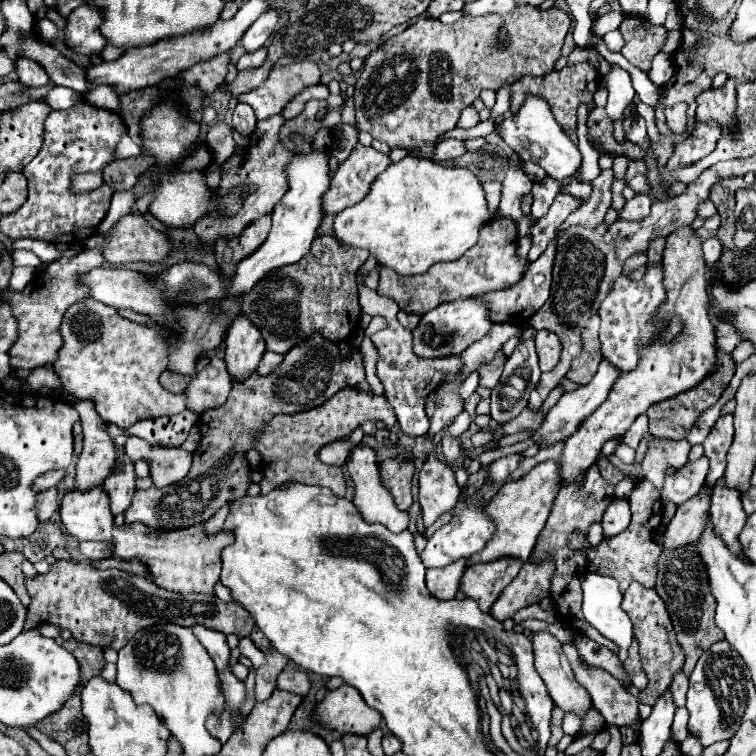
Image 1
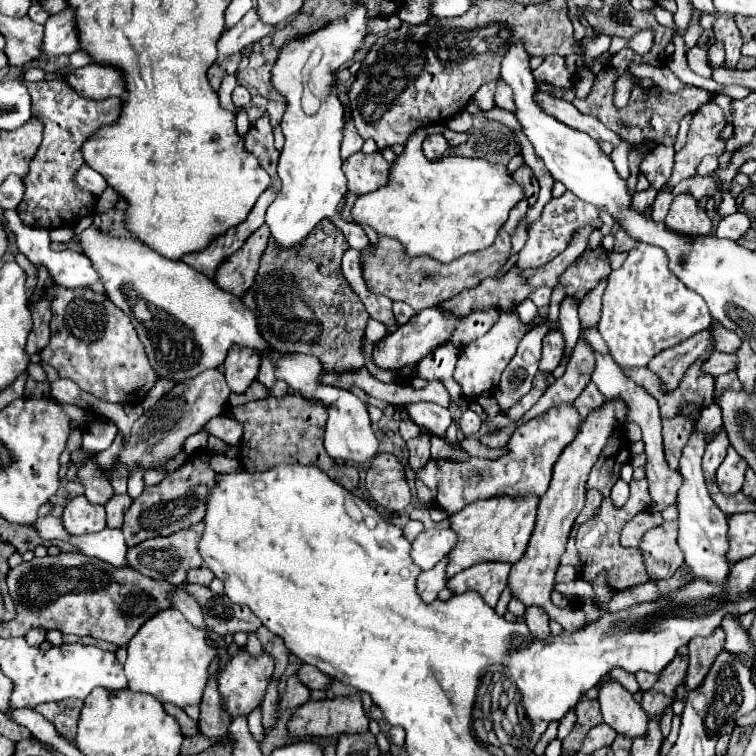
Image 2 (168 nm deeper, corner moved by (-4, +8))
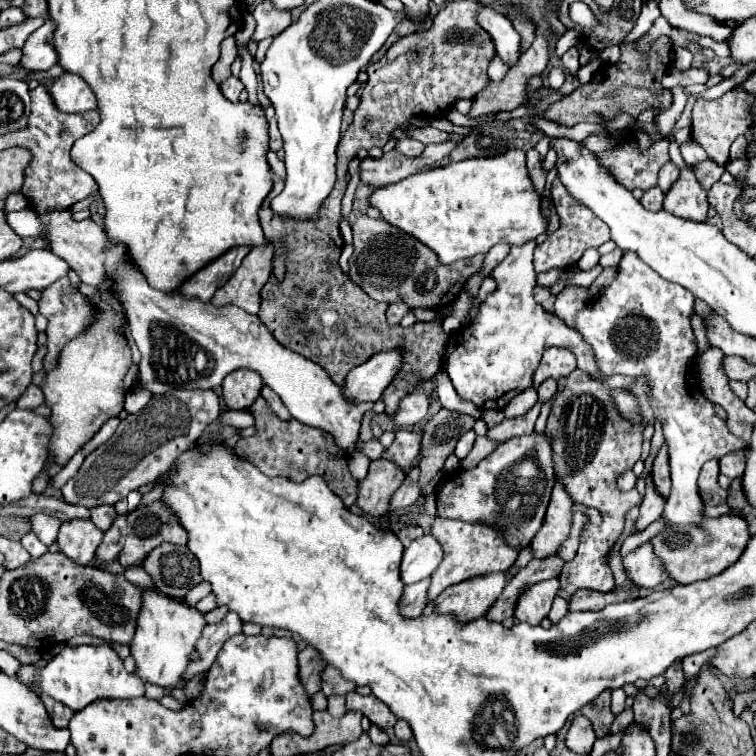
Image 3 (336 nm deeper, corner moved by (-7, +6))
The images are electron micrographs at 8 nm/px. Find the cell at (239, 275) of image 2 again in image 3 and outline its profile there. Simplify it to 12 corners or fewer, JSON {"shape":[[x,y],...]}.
{"shape":[[272,244],[254,246],[232,278],[212,296],[258,314],[268,282]]}

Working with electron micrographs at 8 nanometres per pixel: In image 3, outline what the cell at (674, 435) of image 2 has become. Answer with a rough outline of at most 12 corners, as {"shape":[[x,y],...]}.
{"shape":[[668,446],[656,454],[654,484],[662,496],[670,494]]}

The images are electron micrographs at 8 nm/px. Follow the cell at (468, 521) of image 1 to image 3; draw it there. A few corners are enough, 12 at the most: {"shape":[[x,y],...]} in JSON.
{"shape":[[432,534],[416,538],[404,550],[402,580],[428,578],[444,550]]}

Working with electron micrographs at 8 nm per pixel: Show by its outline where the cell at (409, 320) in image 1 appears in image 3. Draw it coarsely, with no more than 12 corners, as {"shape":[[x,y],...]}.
{"shape":[[404,302],[390,304],[386,318],[390,326],[400,324],[400,320],[410,312]]}

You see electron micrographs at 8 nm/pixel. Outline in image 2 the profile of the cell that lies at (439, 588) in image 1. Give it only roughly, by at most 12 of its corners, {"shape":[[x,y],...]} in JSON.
{"shape":[[443,558],[417,576],[417,594],[427,604],[447,584]]}

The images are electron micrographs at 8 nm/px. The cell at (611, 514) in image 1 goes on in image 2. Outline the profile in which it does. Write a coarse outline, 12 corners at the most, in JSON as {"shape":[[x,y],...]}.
{"shape":[[619,478],[611,488],[615,506],[623,506],[629,498],[629,484]]}

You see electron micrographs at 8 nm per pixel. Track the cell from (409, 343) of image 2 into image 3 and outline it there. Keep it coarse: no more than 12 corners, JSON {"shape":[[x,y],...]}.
{"shape":[[396,350],[356,366],[342,386],[350,402],[376,402],[400,370]]}

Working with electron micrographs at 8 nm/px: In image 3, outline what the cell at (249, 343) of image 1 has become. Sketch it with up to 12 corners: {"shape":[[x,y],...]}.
{"shape":[[236,370],[222,382],[230,410],[246,410],[260,394],[254,370]]}

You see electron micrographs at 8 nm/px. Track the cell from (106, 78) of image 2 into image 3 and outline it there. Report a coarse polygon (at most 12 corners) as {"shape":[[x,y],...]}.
{"shape":[[62,74],[50,94],[64,112],[96,108],[96,94],[78,74]]}

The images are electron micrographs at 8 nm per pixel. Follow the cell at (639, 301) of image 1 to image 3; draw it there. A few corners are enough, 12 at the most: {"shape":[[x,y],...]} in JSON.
{"shape":[[636,254],[576,316],[602,374],[648,376],[670,524],[706,518],[698,474],[744,440],[694,374],[696,296]]}

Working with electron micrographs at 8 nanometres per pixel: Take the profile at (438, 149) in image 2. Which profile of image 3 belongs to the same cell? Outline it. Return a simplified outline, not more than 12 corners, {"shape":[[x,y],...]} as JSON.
{"shape":[[412,138],[398,140],[396,150],[416,158],[424,144]]}

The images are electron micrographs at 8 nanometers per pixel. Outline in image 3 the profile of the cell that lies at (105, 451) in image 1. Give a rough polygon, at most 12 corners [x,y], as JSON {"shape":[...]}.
{"shape":[[94,506],[90,510],[92,522],[100,530],[108,530],[116,518],[114,506]]}

